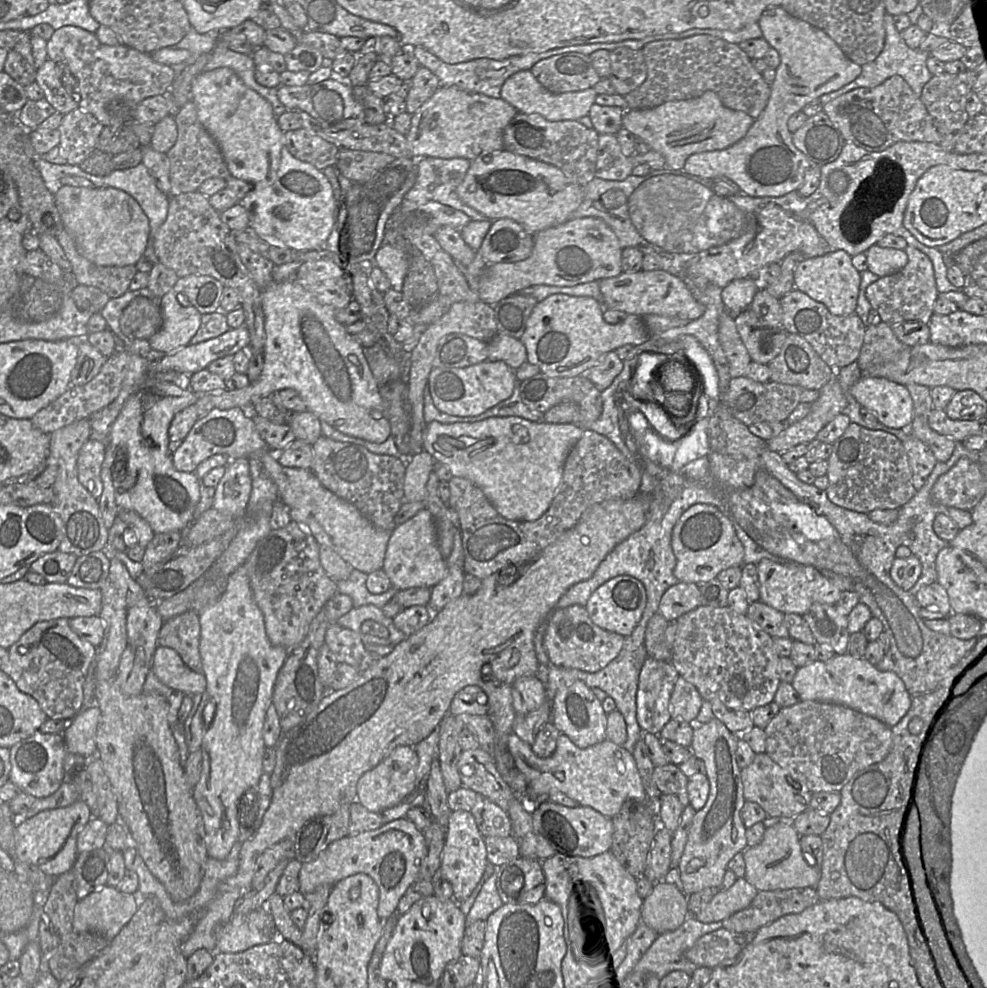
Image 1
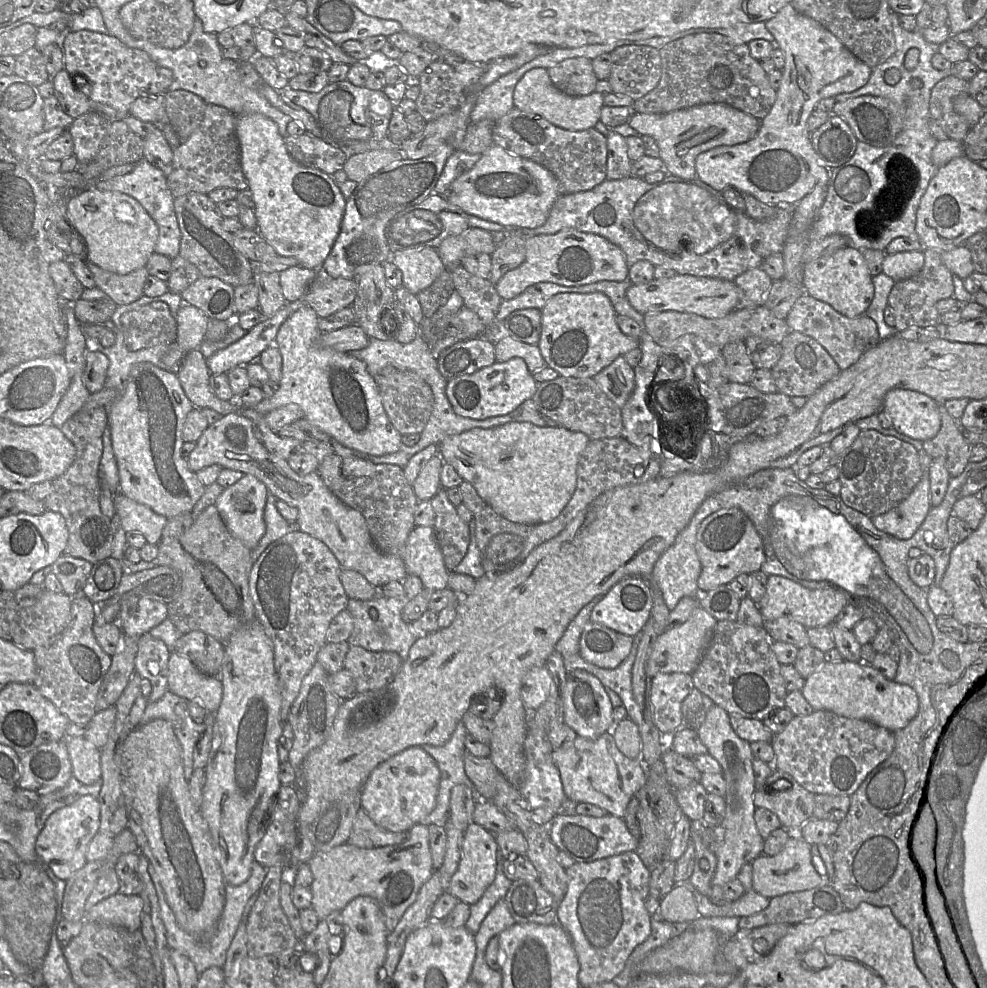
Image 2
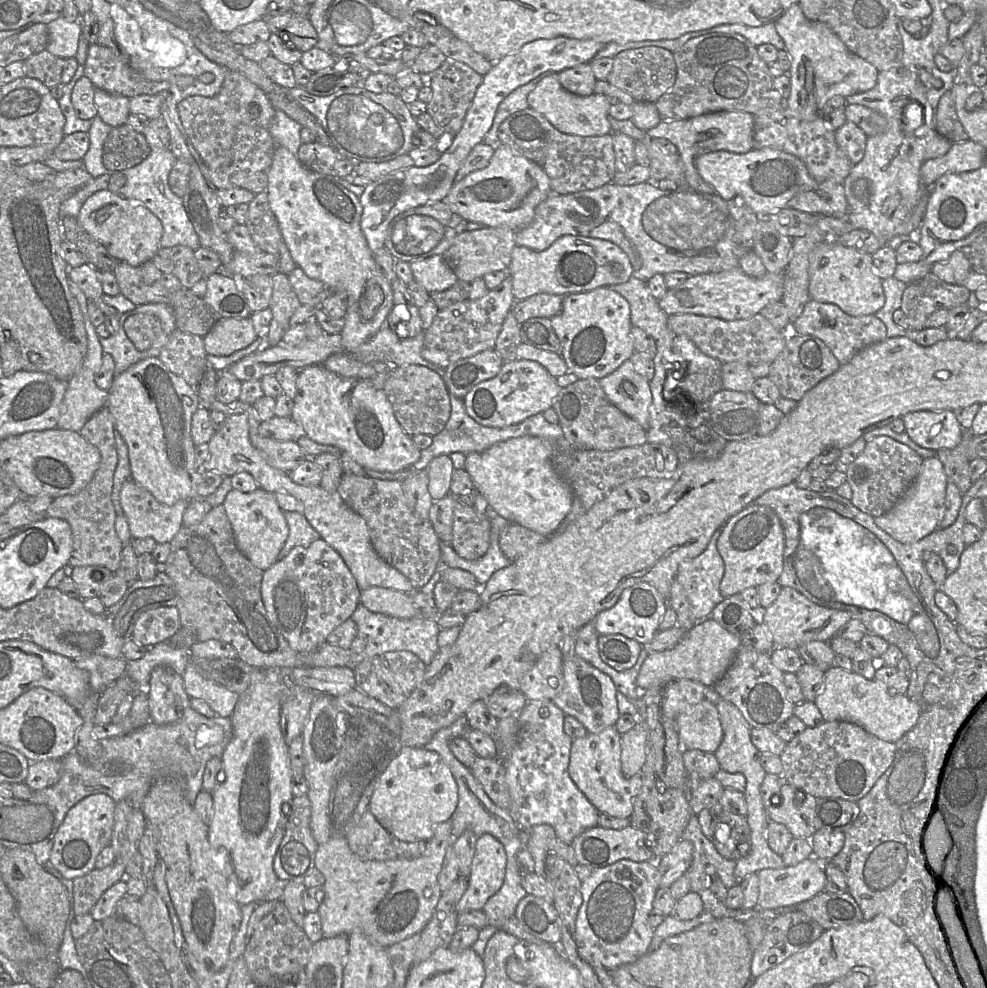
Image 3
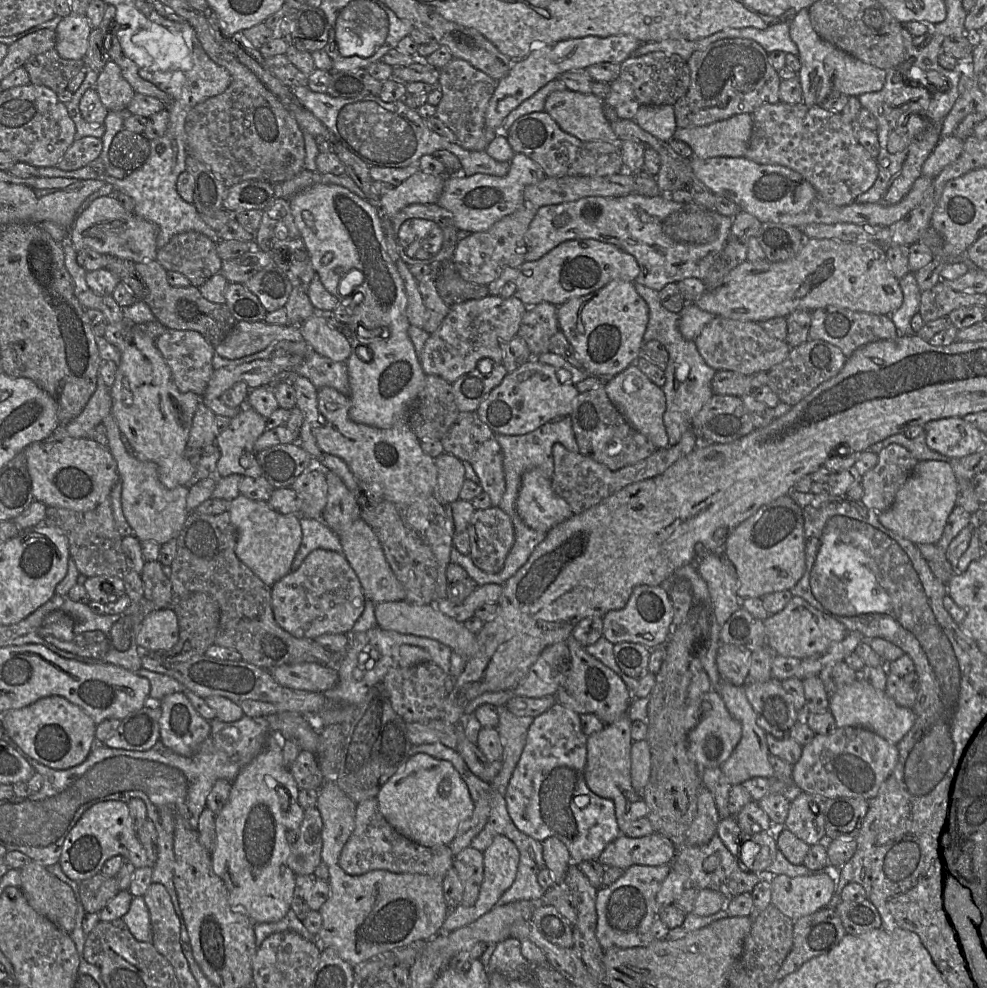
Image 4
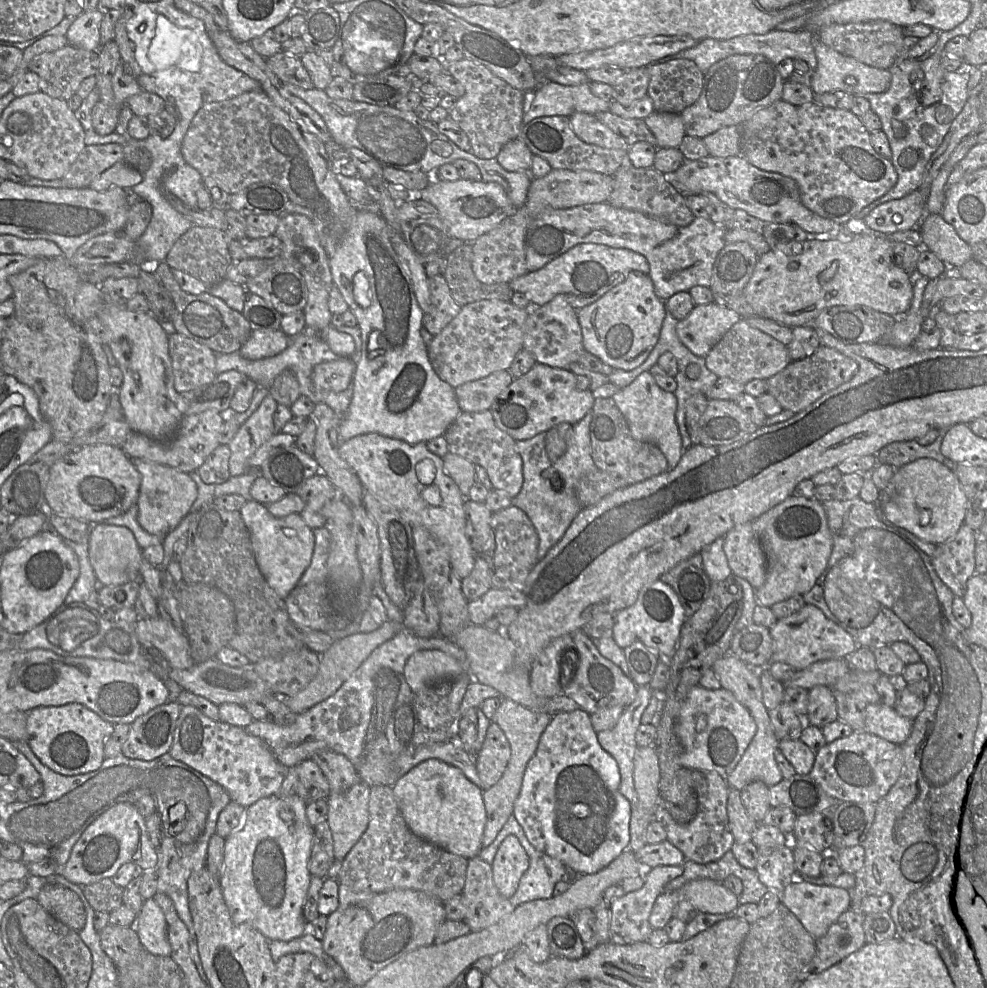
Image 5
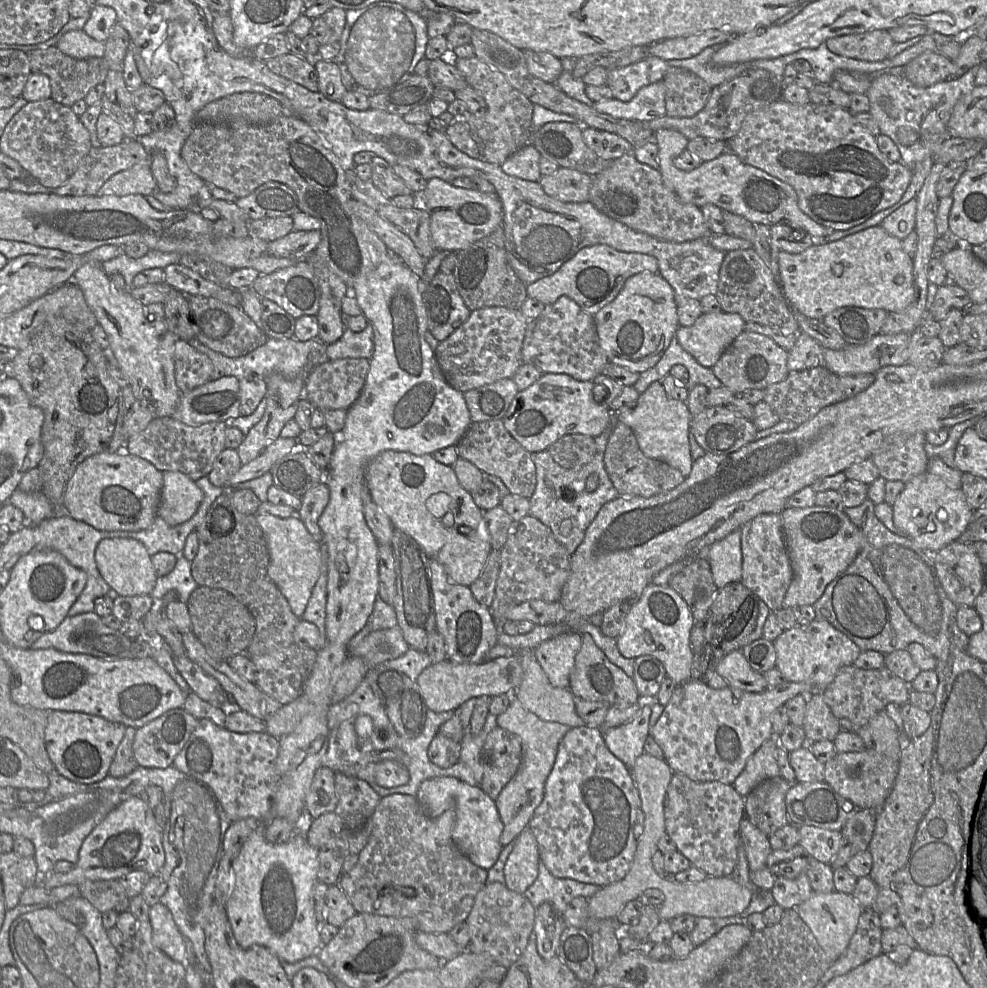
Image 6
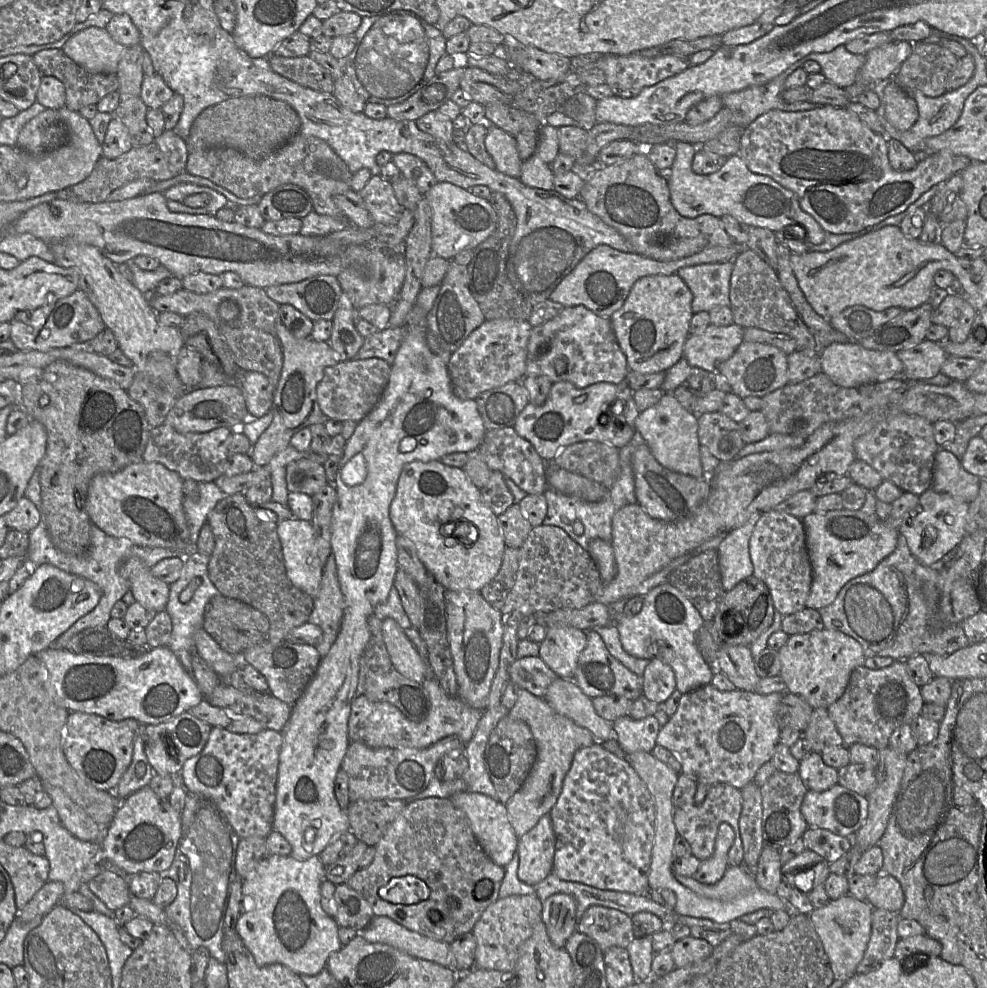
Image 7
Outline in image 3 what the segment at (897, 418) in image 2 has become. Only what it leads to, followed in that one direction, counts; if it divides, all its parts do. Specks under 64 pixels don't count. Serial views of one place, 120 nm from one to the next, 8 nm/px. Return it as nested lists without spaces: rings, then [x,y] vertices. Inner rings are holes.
[[[916,411],[904,415],[905,433],[917,445],[938,451],[957,447],[964,434],[953,411]]]

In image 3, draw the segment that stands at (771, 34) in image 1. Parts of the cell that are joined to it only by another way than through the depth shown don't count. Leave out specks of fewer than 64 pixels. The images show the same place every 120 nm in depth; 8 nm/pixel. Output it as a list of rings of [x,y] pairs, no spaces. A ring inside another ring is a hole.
[[[797,3],[774,22],[777,33],[791,57],[788,75],[791,92],[784,101],[795,117],[814,120],[822,113],[825,103],[833,96],[848,97],[872,89],[879,71],[869,62],[848,50],[840,38],[824,23],[811,21],[804,16]],[[773,148],[752,149],[743,154],[725,150],[713,151],[699,156],[696,159],[696,168],[700,176],[711,184],[725,201],[728,202],[736,196],[742,197],[746,204],[759,216],[759,220],[785,208],[811,214],[823,214],[838,219],[848,218],[849,206],[843,185],[832,181],[816,181],[801,159],[781,150]]]

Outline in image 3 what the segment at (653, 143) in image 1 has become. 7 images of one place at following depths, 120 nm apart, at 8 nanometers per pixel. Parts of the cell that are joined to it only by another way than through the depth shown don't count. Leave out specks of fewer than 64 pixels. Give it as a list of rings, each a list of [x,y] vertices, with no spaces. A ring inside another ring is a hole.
[[[721,111],[707,113],[683,120],[662,120],[656,127],[646,131],[651,138],[665,138],[678,149],[684,164],[687,187],[698,192],[713,195],[715,188],[698,173],[696,159],[709,152],[725,150],[743,154],[753,149],[754,115],[745,111]]]

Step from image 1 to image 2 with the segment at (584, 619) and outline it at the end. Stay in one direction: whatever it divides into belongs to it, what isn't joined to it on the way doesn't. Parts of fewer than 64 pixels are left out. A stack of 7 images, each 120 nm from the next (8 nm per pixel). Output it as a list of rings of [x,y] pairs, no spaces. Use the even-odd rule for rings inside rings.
[[[588,621],[579,640],[579,654],[587,662],[605,669],[616,668],[630,653],[633,637]]]

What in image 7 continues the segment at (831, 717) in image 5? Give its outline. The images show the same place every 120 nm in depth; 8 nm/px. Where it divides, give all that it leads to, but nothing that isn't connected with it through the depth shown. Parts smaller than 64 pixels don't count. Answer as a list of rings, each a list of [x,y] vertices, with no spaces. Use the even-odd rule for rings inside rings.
[[[827,708],[813,710],[803,736],[808,741],[810,749],[817,753],[830,746],[843,746],[843,738],[830,718]]]

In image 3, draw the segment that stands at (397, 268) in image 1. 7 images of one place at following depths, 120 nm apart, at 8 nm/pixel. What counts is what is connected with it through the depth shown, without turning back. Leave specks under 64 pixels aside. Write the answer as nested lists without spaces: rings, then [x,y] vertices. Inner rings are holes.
[[[442,255],[414,261],[409,265],[414,281],[423,286],[429,293],[444,291],[458,280]]]

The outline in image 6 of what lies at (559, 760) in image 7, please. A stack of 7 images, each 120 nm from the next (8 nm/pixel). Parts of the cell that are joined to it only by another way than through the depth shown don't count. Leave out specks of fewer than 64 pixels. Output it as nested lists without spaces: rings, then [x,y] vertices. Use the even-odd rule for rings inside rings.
[[[512,697],[512,702],[507,710],[497,715],[497,725],[518,735],[522,743],[522,760],[519,769],[495,798],[503,822],[500,843],[506,846],[511,841],[516,840],[522,831],[528,827],[535,809],[542,802],[545,783],[554,766],[559,743],[572,727],[540,718],[523,707],[515,697]]]

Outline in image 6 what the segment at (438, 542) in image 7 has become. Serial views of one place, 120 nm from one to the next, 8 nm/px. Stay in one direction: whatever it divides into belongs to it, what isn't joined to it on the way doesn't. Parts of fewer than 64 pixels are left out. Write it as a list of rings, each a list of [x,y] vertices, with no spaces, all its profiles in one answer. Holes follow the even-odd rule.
[[[386,450],[368,463],[365,482],[372,500],[390,519],[394,528],[411,536],[429,558],[443,565],[454,582],[469,587],[479,577],[492,551],[484,510],[475,504],[472,493],[460,485],[451,466],[438,462],[430,454],[414,455]]]

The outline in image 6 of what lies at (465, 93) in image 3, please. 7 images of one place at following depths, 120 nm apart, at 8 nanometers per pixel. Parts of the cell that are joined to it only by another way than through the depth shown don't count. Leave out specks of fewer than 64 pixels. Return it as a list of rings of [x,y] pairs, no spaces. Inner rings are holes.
[[[475,56],[458,58],[454,65],[463,74],[467,83],[481,93],[487,104],[485,112],[466,111],[462,119],[457,121],[468,124],[471,135],[479,147],[481,159],[501,166],[511,155],[532,143],[534,103],[515,89],[500,71]]]

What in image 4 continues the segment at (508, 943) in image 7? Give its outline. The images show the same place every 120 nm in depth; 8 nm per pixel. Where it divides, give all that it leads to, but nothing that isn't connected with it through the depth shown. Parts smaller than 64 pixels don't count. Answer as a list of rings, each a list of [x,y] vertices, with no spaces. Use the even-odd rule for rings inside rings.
[[[472,847],[465,848],[454,856],[453,866],[463,884],[462,904],[474,905],[484,877],[483,853]]]

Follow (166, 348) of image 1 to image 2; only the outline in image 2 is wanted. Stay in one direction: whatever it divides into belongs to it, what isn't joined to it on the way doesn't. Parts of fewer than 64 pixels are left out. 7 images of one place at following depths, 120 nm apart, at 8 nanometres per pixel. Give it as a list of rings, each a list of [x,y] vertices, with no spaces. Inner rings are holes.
[[[182,301],[175,314],[177,322],[176,343],[189,352],[197,349],[205,340],[205,332],[209,318],[198,308]]]

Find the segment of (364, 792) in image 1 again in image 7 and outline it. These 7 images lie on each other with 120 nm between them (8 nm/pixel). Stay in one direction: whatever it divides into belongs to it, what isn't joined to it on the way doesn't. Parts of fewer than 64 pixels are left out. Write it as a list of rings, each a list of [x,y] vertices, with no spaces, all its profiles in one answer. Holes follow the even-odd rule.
[[[471,791],[457,792],[449,799],[455,807],[465,812],[478,843],[489,858],[499,866],[506,866],[517,851],[519,837],[511,825],[505,804],[485,794]]]

